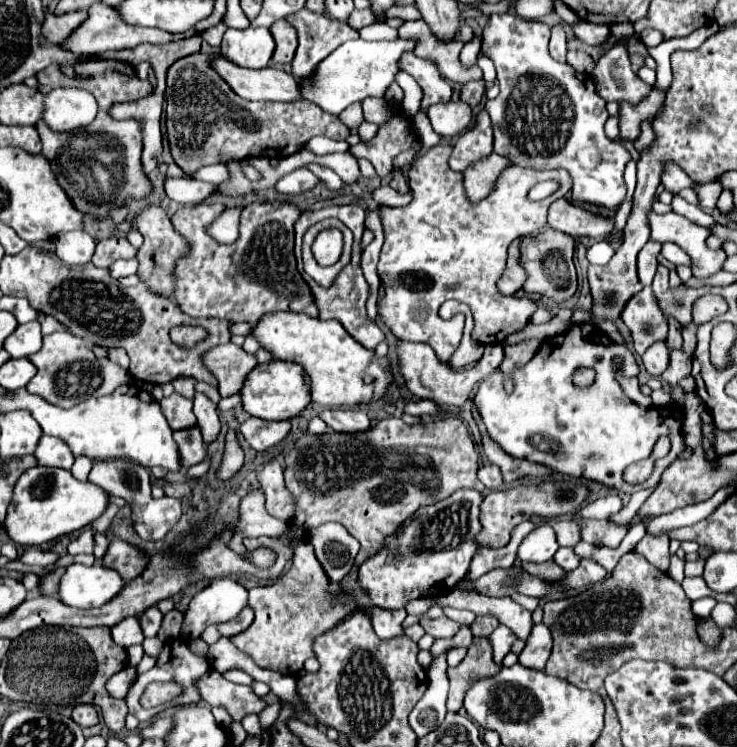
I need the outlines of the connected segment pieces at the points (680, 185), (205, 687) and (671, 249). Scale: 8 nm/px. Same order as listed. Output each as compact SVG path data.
M668 165L668 167L666 167L666 173L664 173L662 183L664 183L664 187L666 187L672 195L676 195L676 193L680 193L682 189L694 185L694 181L692 181L682 169L678 169L676 165Z
M210 669L198 681L194 681L194 687L198 689L202 701L208 705L222 705L230 711L234 721L240 721L246 713L262 713L262 709L268 707L268 703L258 695L252 693L246 685L236 685L228 679L224 679L218 671Z
M666 243L662 247L662 255L664 259L668 259L672 265L690 265L690 259L686 259L686 255L682 253L682 249L678 245L672 245L672 243Z

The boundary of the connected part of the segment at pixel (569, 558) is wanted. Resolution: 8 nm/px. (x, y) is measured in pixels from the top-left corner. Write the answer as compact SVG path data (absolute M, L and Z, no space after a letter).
M560 547L560 549L556 551L554 559L556 559L556 563L558 563L564 571L572 571L572 569L576 569L576 567L580 565L580 559L582 559L582 557L580 557L572 547Z

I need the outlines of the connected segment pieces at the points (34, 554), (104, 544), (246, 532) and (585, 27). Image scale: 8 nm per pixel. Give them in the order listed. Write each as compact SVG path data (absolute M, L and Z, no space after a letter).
M28 549L28 551L20 557L22 563L28 563L28 565L42 565L42 567L54 565L58 559L60 559L58 553L54 553L54 551L44 551L44 549Z
M97 533L94 536L95 546L94 546L94 557L96 559L102 559L104 557L104 553L108 551L108 545L110 545L110 539L108 537L104 537L101 533Z
M254 489L248 495L240 499L238 505L238 521L236 521L236 531L234 537L244 539L244 537L260 537L260 535L272 535L278 537L286 533L288 523L278 521L272 517L266 507L264 507L264 493L262 489Z
M578 21L572 31L576 33L578 39L582 39L588 45L606 45L610 39L610 27L608 25L596 25L588 21Z

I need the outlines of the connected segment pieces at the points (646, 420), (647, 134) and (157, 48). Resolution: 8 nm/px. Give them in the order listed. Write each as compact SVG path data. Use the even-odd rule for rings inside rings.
M572 325L568 331L542 341L540 349L522 367L522 371L512 373L516 383L512 395L508 395L502 381L498 381L498 371L492 373L480 383L474 397L490 437L512 457L544 463L546 467L570 477L600 481L620 493L632 495L640 489L654 487L660 481L662 471L686 447L682 435L682 411L676 409L676 405L666 411L640 409L624 395L616 381L614 357L622 357L626 377L638 373L638 365L630 349L612 343L606 333L598 331L598 327L586 331L584 325ZM580 367L596 371L592 385L578 387L572 383L574 371ZM662 435L672 439L670 455L656 459L654 471L644 483L626 483L622 477L624 469L640 459L648 459L656 439Z
M642 121L642 135L640 135L640 137L634 141L634 147L636 147L636 151L642 151L642 149L644 149L644 145L648 147L652 141L654 141L652 129L650 129L648 121Z
M200 34L193 35L190 39L182 39L163 45L154 45L144 43L134 47L134 49L124 49L122 53L104 53L102 57L106 59L118 59L118 61L126 61L130 65L138 65L142 61L150 61L153 72L156 73L158 79L158 93L164 93L164 79L166 79L166 69L180 57L188 55L188 53L196 53L200 51L202 37Z

